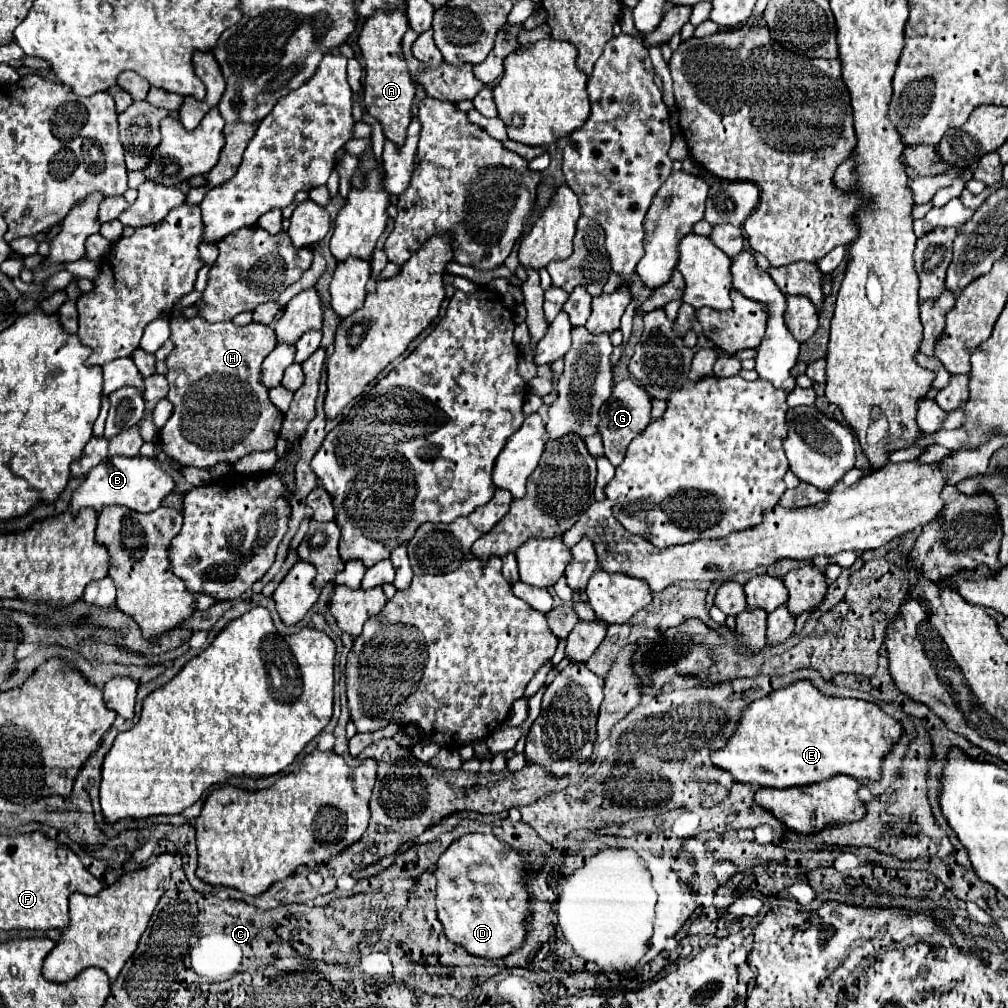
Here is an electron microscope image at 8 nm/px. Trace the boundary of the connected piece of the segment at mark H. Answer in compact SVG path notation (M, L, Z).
M172 317L170 329L170 339L176 347L166 359L166 379L170 383L168 399L174 405L174 413L168 419L166 427L160 431L164 453L182 465L208 469L216 463L234 465L238 459L254 451L274 449L284 415L270 403L268 391L262 389L262 383L258 381L260 365L264 357L274 349L274 329L260 323L250 323L244 327L236 327L232 321L208 323L202 317Z

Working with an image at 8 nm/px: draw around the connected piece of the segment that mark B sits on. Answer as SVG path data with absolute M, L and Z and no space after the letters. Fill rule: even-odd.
M108 457L98 467L94 467L84 483L74 491L70 513L76 515L84 507L94 507L96 511L102 511L108 505L122 505L138 513L150 513L160 507L162 499L174 491L176 483L174 479L156 463L152 457Z

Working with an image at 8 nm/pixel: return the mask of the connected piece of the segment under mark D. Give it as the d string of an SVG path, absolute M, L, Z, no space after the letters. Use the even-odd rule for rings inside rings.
M464 835L458 841L454 841L446 853L436 861L434 877L436 877L436 907L438 907L438 919L444 925L446 937L464 947L470 955L486 957L486 959L502 959L508 957L512 951L520 949L528 935L528 919L532 915L530 909L530 893L526 889L528 885L528 871L540 871L544 869L546 861L538 859L534 863L524 861L524 857L518 855L516 849L512 849L508 843L500 841L494 835Z

